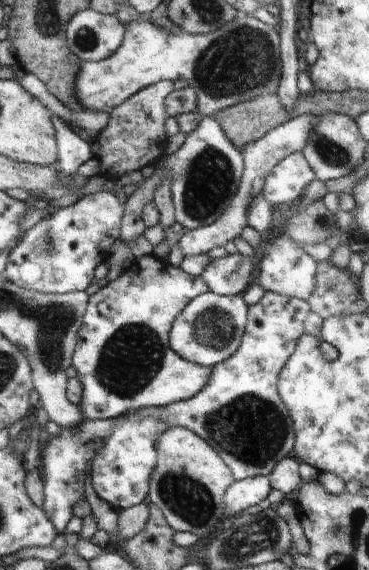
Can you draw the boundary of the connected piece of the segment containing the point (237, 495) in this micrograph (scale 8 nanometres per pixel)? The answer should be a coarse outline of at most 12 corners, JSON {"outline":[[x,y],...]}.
{"outline":[[267,476],[236,480],[224,516],[262,502],[272,492]]}

